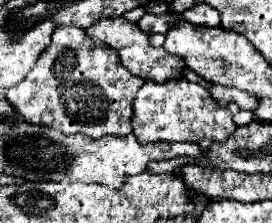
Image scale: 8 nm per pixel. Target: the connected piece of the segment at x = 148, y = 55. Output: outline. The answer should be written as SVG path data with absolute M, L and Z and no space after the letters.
M119 17L119 19L101 19L99 23L93 23L87 29L87 35L93 37L93 39L99 39L103 43L107 43L113 49L117 49L123 67L127 67L133 75L137 75L137 77L141 77L145 81L165 83L169 79L181 79L183 71L187 69L187 65L183 63L183 59L179 59L177 55L167 53L163 47L153 47L149 43L149 37L143 35L143 31L139 31L139 27L135 27L135 23L127 21L125 17Z

